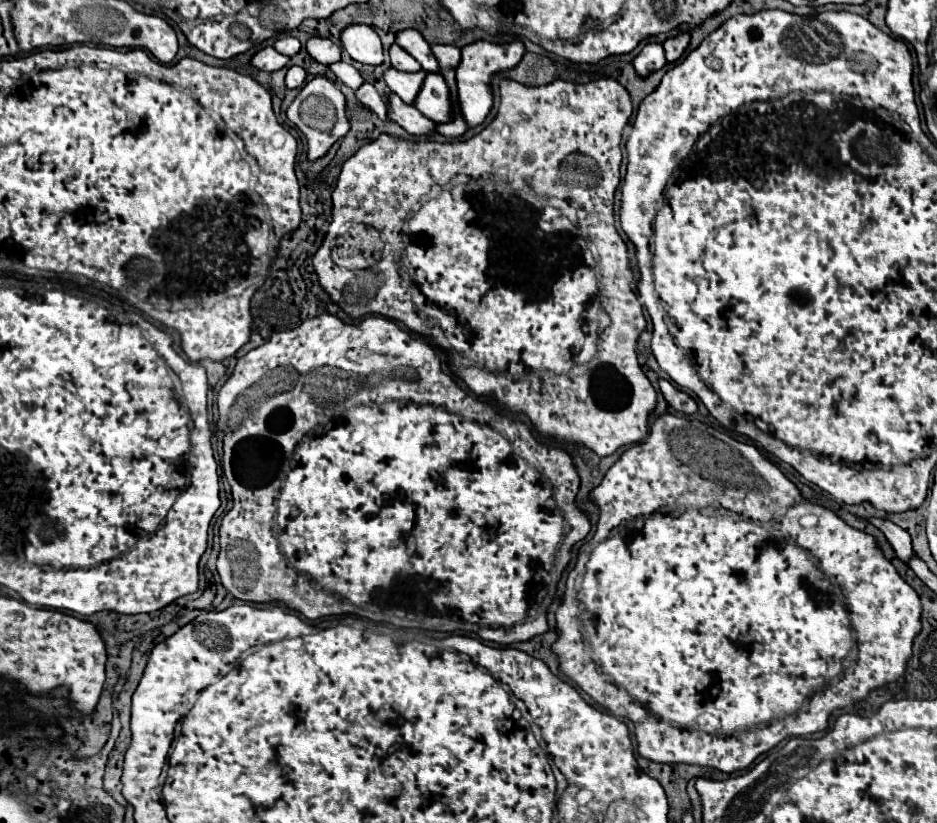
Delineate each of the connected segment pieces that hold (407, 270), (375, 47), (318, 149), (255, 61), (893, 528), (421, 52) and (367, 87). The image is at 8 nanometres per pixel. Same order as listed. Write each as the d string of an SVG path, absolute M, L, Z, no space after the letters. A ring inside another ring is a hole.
M503 78L503 80L501 80L501 82L499 82L499 94L501 94L501 104L499 104L499 112L497 112L497 116L495 116L495 118L493 118L493 122L491 122L491 124L489 124L489 126L487 126L487 128L483 128L483 130L481 130L481 132L479 132L479 134L477 134L477 136L473 136L473 138L469 138L469 140L467 140L467 142L447 142L447 144L445 144L445 142L433 142L433 140L419 140L419 142L411 142L411 140L405 140L405 138L397 138L397 136L391 136L391 134L381 134L381 136L379 136L379 138L377 138L377 140L373 140L373 142L367 142L367 144L365 144L365 146L361 146L361 148L359 148L359 150L357 150L357 152L355 152L355 154L353 154L353 156L351 156L351 158L349 158L349 160L347 160L347 162L345 162L345 164L343 164L343 170L341 170L341 174L339 174L339 180L337 180L337 186L335 186L335 190L333 190L333 210L331 210L331 226L329 226L329 232L327 232L327 236L325 236L325 240L323 240L323 244L321 244L321 248L319 248L319 250L317 250L317 254L315 254L315 256L313 256L313 266L315 266L315 272L317 272L317 276L319 276L319 284L321 284L321 288L323 288L323 290L325 290L325 292L327 292L327 294L329 294L329 298L331 298L331 302L333 302L333 304L337 304L337 306L339 306L339 308L341 308L341 310L343 310L343 312L345 312L345 314L347 314L347 316L349 316L349 318L363 318L363 316L373 316L373 314L379 314L379 316L385 316L385 318L389 318L389 320L397 320L397 322L401 322L401 324L405 324L405 326L407 326L407 328L409 328L409 330L411 330L411 332L417 332L417 334L423 334L423 336L439 336L439 338L431 338L431 340L433 340L433 342L435 342L435 344L437 344L437 346L439 346L439 348L441 348L441 350L443 350L443 352L445 352L445 354L447 354L447 356L449 356L449 358L451 358L451 360L455 360L455 362L459 362L459 364L461 364L461 378L463 378L463 374L465 374L465 368L467 368L467 370L469 370L469 372L471 372L471 370L473 370L473 376L467 376L467 378L469 378L469 380L471 380L471 378L473 378L473 384L471 384L471 390L473 390L473 392L475 392L475 394L477 394L477 396L483 396L483 394L489 394L489 396L493 396L493 398L497 398L497 402L499 402L499 404L503 404L503 406L507 406L507 408L509 408L509 410L511 410L511 412L513 412L513 414L525 414L525 416L527 416L527 418L529 418L529 420L531 420L531 424L533 424L533 426L535 426L535 430L537 430L537 432L539 432L539 434L541 434L541 436L545 436L545 438L555 438L555 440L561 440L561 442L573 442L573 444L583 444L583 446L587 446L587 448L589 448L589 450L593 450L593 452L595 452L595 454L597 454L597 456L601 456L601 458L605 458L605 456L611 456L611 454L615 454L615 452L617 452L617 450L619 450L619 448L621 448L621 446L627 446L627 444L635 444L635 442L639 442L639 440L643 440L643 438L645 438L645 436L647 436L647 430L649 430L649 426L647 426L647 420L649 420L649 414L651 414L651 412L653 412L653 410L655 410L655 406L657 406L657 392L655 392L655 388L653 388L653 386L651 386L651 382L649 382L649 380L647 380L647 376L645 376L645 372L643 372L643 370L641 370L641 366L639 366L639 360L637 360L637 340L639 340L639 336L641 336L641 332L643 332L643 330L645 330L645 328L647 328L647 322L645 322L645 316L643 316L643 308L641 308L641 304L639 304L639 300L637 300L637 294L635 294L635 292L633 292L633 272L631 272L631 266L629 266L629 252L627 252L627 242L625 242L625 240L623 240L623 238L621 238L621 236L619 236L619 232L617 232L617 228L615 228L615 216L613 216L613 204L615 204L615 190L617 190L617 186L619 186L619 182L621 182L621 174L619 174L619 166L621 166L621 148L619 148L619 144L621 144L621 132L623 132L623 126L625 126L625 124L627 124L627 120L629 120L629 116L631 116L631 112L633 112L633 104L631 104L631 96L629 96L629 92L627 92L627 90L625 90L625 88L623 88L623 86L621 86L621 84L619 84L619 82L617 82L617 80L615 80L615 78L601 78L601 80L595 80L595 82L587 82L587 84L573 84L573 82L563 82L563 80L561 80L561 79L557 79L557 80L555 80L555 81L553 81L553 82L552 82L552 83L550 83L550 84L547 84L547 85L543 85L543 86L533 86L533 87L530 87L530 86L526 86L526 85L523 85L523 84L521 84L521 82L515 82L515 80L509 80L509 78ZM457 174L467 174L467 176L471 176L471 178L487 178L487 176L489 176L489 174L497 174L497 176L499 176L499 178L500 178L500 180L501 180L501 192L499 192L499 193L500 193L500 194L499 194L499 196L500 196L500 197L501 197L501 198L502 198L502 199L506 199L506 191L510 191L510 192L511 192L511 196L515 196L515 202L491 202L491 208L487 208L487 210L485 210L485 212L481 212L481 210L479 210L479 208L475 208L475 204L479 204L479 202L483 202L483 200L481 200L481 198L475 198L475 196L473 196L473 194L471 194L471 190L469 190L469 186L467 186L467 184L459 184L459 186L455 186L455 188L451 188L451 190L447 190L447 188L445 188L445 187L446 187L446 185L447 185L447 184L449 184L449 180L451 180L451 178L453 178L453 176L457 176ZM552 199L553 199L553 201L555 201L555 203L554 203L554 205L555 205L555 204L558 204L558 203L559 203L559 204L561 204L561 203L562 203L562 206L561 206L561 207L560 207L560 206L557 206L557 207L559 207L559 208L561 208L561 210L557 210L557 208L555 208L555 206L551 206L551 204L549 204L549 202L547 202L547 200L552 200ZM559 200L566 200L566 201L567 201L567 202L568 202L568 207L569 207L569 206L572 206L572 208L570 208L570 210L571 210L571 209L572 209L572 212L574 212L574 211L575 211L575 212L576 212L576 220L575 220L575 222L571 222L571 220L569 220L569 218L567 218L567 216L563 216L563 211L564 211L564 210L567 210L567 209L563 209L563 208L565 208L565 206L563 206L563 205L564 205L564 203L563 203L563 202L561 202L561 201L560 201L560 202L559 202ZM349 212L385 212L385 216L387 216L387 218L389 218L389 222L391 222L391 226L389 226L389 228L395 228L395 230L399 230L399 232L395 232L395 234L397 234L397 236L399 236L399 238L397 238L397 240L401 240L401 250L397 250L397 252L395 252L395 256L399 256L399 258L397 258L397 260L393 260L393 262L395 262L395 266L391 266L391 268L393 268L393 270L389 270L389 266L385 266L385 264L375 264L375 270L373 270L373 266L371 266L371 268L369 268L369 270L361 270L361 272L351 272L351 270L347 270L347 268L339 268L339 266L337 266L337 264L335 264L335 262L333 262L333 258L331 258L331 246L333 246L333 240L335 240L335 236L337 236L337 234L341 234L341 228L343 228L343 226L345 226L345 224L347 224L347 220L349 220L349 216L351 216L351 214L349 214ZM603 310L605 310L605 312L607 312L607 314L609 314L609 318L611 318L611 326L609 326L609 328L605 328L605 330L603 330L603 334L601 334L601 336L599 336L599 320L601 320L601 318L599 318L599 316L601 316L601 312L603 312ZM533 378L541 378L541 388L531 388L531 380L533 380Z
M351 24L341 30L341 46L359 64L381 64L383 48L377 32L367 24Z
M315 76L303 86L293 104L287 108L287 118L307 136L311 160L321 158L339 138L349 132L349 122L345 118L345 96L339 88L335 88L331 80L323 76Z
M271 46L259 50L259 52L251 58L251 66L255 66L257 70L265 70L265 72L275 72L275 70L287 66L287 62L289 62L289 58L283 56L283 54L279 54L279 52L277 52L275 48L271 48Z
M871 518L871 522L885 534L885 538L889 540L889 544L893 546L895 554L899 560L903 562L909 562L913 556L915 556L915 550L913 550L913 544L911 544L911 536L907 530L899 528L897 524L889 522L889 520L879 520L879 518Z
M409 28L409 30L397 32L395 34L395 42L403 50L407 50L423 66L423 70L427 70L427 72L439 72L439 64L435 62L435 56L431 54L429 42L425 42L425 38L417 30Z
M365 82L361 88L355 90L355 96L357 96L357 100L359 100L363 106L371 108L381 120L387 118L387 106L385 106L385 102L381 100L381 96L377 94L375 86L371 86L371 84Z

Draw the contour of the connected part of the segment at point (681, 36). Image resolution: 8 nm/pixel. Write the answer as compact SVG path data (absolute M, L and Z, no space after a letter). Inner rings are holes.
M679 32L677 36L667 38L667 40L663 42L667 62L675 62L675 60L679 60L681 54L683 54L683 50L687 48L687 44L689 44L689 32Z

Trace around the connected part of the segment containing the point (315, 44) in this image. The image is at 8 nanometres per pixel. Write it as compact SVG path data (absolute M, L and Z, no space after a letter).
M311 36L307 40L307 52L311 58L315 58L321 64L333 64L341 60L341 48L331 40L319 38L319 36Z

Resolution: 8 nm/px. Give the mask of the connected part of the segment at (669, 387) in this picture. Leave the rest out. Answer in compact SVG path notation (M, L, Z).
M659 380L659 388L675 412L681 412L681 414L695 414L697 412L697 402L687 392L683 392L681 388L675 388L673 382Z

